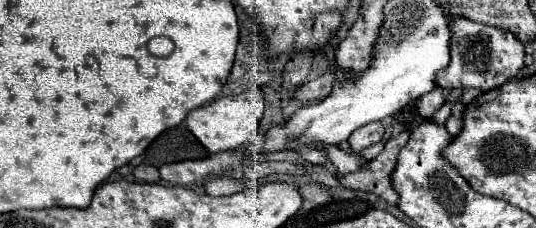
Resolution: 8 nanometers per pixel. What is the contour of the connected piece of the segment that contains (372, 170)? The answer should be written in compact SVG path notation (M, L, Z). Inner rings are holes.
M403 130L399 136L391 138L385 144L383 152L377 158L373 158L365 168L339 176L341 184L347 188L353 188L353 190L373 192L373 194L381 196L383 200L387 200L389 204L397 204L397 192L391 186L391 174L397 164L397 154L405 146L407 140L409 140L409 132Z

